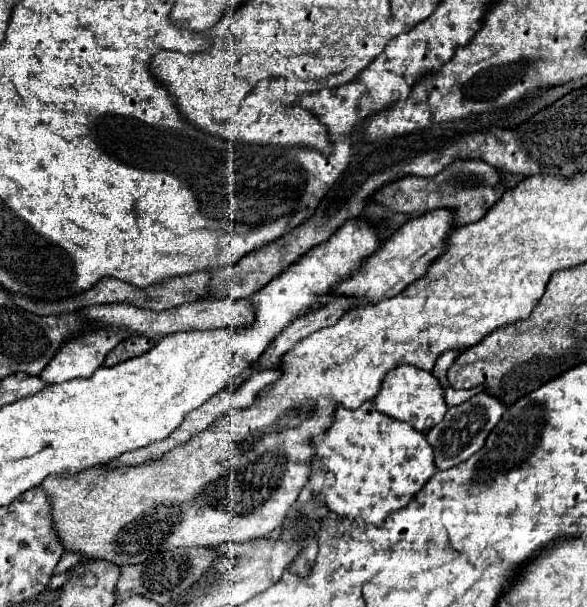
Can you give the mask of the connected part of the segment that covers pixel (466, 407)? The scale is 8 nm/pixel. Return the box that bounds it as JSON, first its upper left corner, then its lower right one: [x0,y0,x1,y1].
[428,392,506,470]

